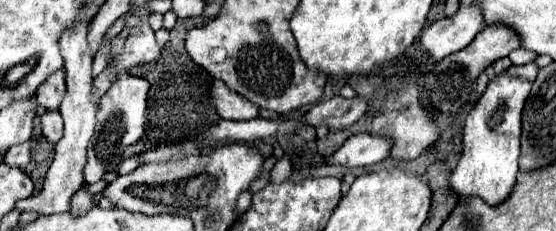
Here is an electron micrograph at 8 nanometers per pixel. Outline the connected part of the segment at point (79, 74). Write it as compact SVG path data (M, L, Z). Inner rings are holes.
M82 23L76 31L64 33L60 39L60 49L64 57L64 69L66 69L66 97L60 107L60 115L64 119L64 137L56 143L56 157L48 169L48 175L44 179L44 187L40 195L32 195L24 201L18 201L18 209L36 211L40 215L54 215L64 213L70 209L70 197L84 185L82 169L86 165L86 145L94 133L96 125L96 113L98 113L98 101L92 99L92 55L88 51L88 33L90 23Z

